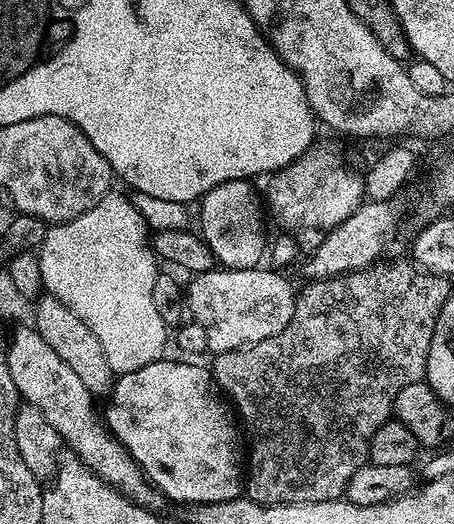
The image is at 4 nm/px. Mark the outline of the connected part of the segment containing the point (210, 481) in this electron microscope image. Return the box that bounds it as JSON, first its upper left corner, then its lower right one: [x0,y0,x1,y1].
[115,359,247,503]

